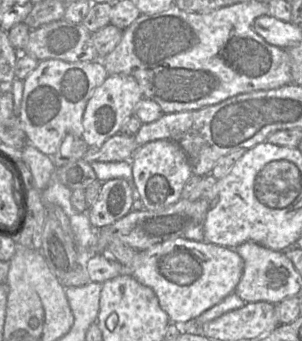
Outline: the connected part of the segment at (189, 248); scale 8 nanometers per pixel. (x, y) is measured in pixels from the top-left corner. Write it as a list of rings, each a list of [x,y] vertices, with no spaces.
[[[184,237],[155,244],[141,251],[138,257],[138,267],[134,270],[124,266],[108,254],[92,253],[84,258],[90,281],[104,283],[119,275],[130,275],[139,283],[153,289],[158,297],[160,307],[167,313],[170,322],[176,325],[194,324],[194,320],[202,313],[220,303],[232,294],[243,274],[244,261],[235,249],[219,245],[187,240]]]

